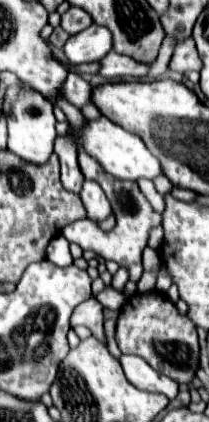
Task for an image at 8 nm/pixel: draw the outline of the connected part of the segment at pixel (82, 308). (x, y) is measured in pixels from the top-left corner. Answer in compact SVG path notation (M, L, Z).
M92 297L84 303L80 303L76 309L74 309L74 315L70 319L72 327L76 325L86 325L92 335L100 341L106 341L104 337L104 317L102 317L102 305Z

